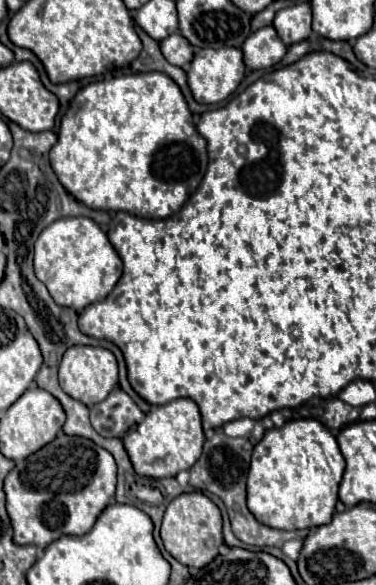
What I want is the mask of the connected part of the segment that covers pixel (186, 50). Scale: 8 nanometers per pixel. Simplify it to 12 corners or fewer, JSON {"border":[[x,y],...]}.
{"border":[[180,33],[160,41],[164,57],[178,67],[188,67],[192,45]]}

